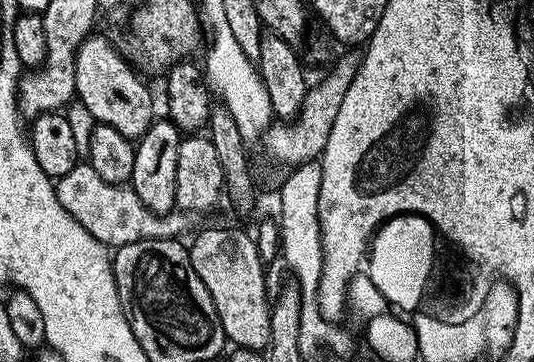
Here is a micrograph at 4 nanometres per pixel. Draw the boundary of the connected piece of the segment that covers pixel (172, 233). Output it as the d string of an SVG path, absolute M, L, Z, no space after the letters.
M87 162L76 165L70 174L59 177L55 181L58 202L94 237L99 244L115 250L126 246L130 242L143 240L170 240L183 237L188 228L189 213L173 210L161 214L142 206L142 198L138 198L136 191L128 184L111 184L102 182Z

